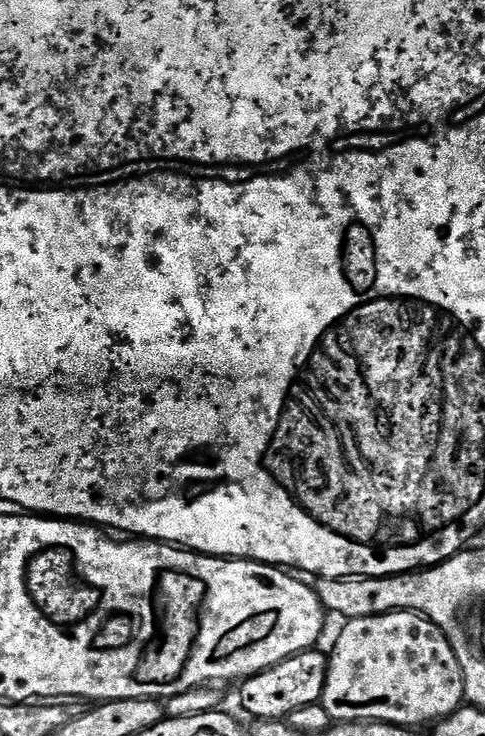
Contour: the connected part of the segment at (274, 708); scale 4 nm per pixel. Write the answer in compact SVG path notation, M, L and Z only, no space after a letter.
M320 650L299 652L296 656L278 662L273 668L249 676L239 685L240 704L257 720L283 720L299 708L319 705L324 695L324 683L328 673L328 656Z

